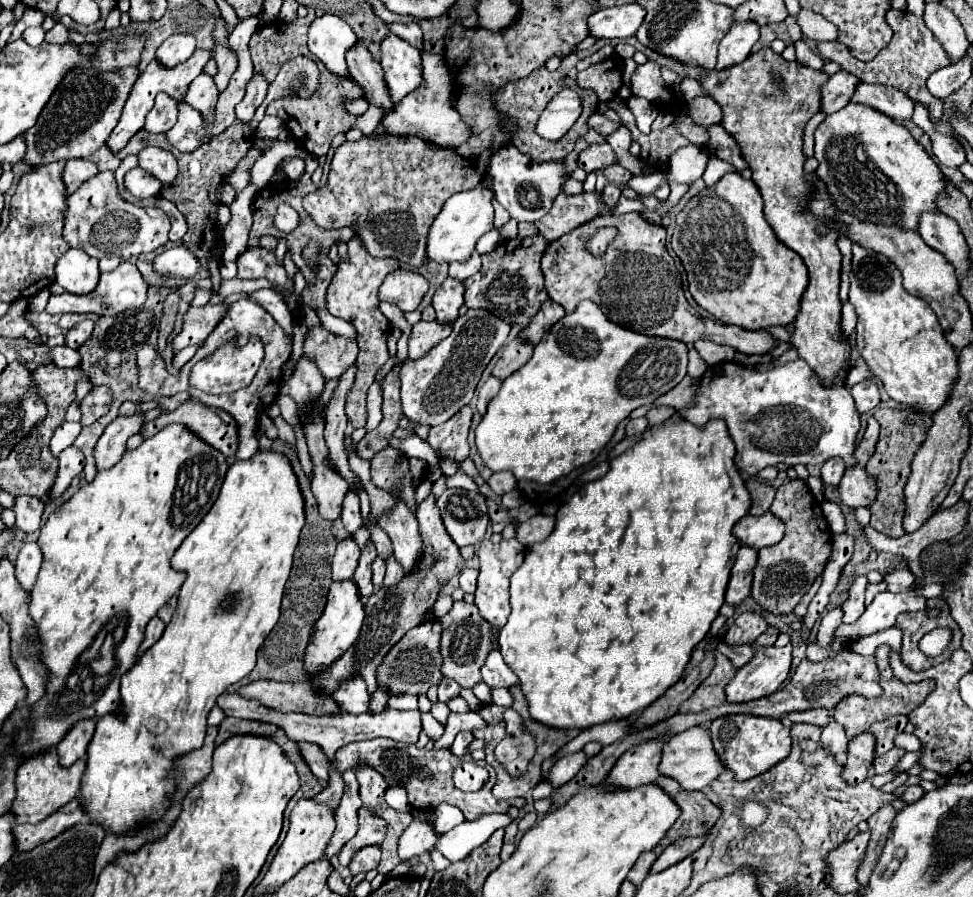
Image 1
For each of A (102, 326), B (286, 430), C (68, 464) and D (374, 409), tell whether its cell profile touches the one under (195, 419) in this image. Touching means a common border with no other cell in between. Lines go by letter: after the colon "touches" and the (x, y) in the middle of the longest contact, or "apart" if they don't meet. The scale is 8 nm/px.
A: touches (178, 406)
B: apart
C: apart
D: apart

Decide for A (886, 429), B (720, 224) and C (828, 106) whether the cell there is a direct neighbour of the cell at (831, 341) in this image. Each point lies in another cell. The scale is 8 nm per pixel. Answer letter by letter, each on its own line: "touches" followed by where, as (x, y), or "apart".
A: apart
B: touches (783, 244)
C: touches (821, 93)

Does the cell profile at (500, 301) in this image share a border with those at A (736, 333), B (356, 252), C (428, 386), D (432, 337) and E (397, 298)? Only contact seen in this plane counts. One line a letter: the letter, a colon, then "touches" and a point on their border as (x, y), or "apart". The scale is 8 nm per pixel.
A: touches (542, 272)
B: apart
C: touches (492, 314)
D: apart
E: apart

